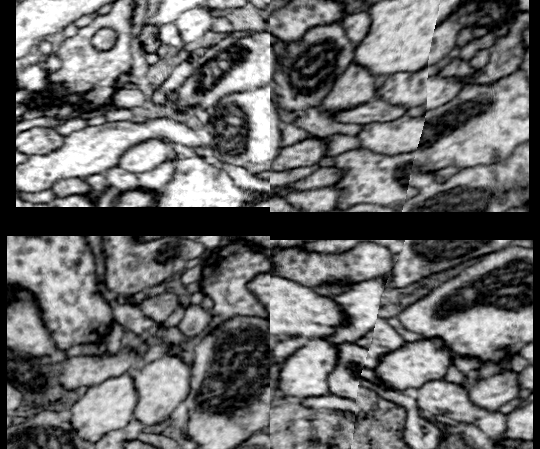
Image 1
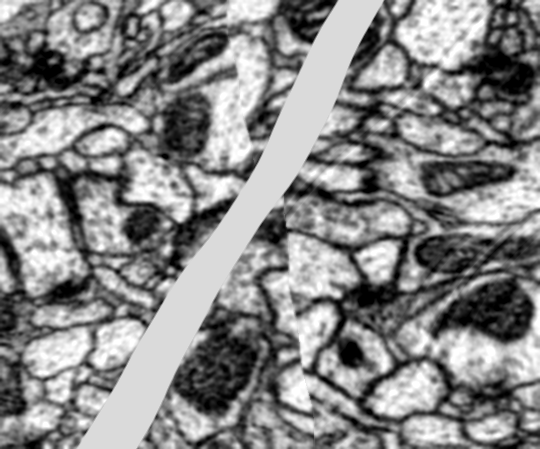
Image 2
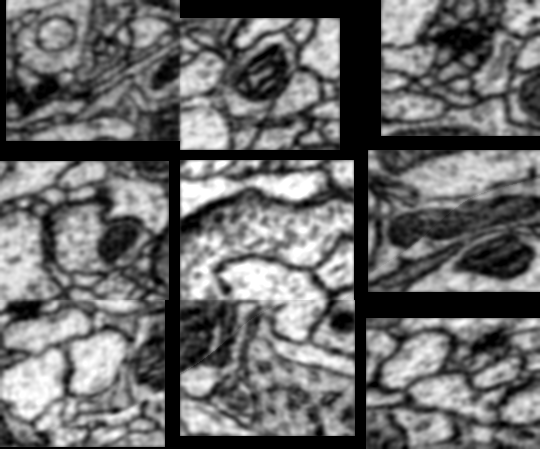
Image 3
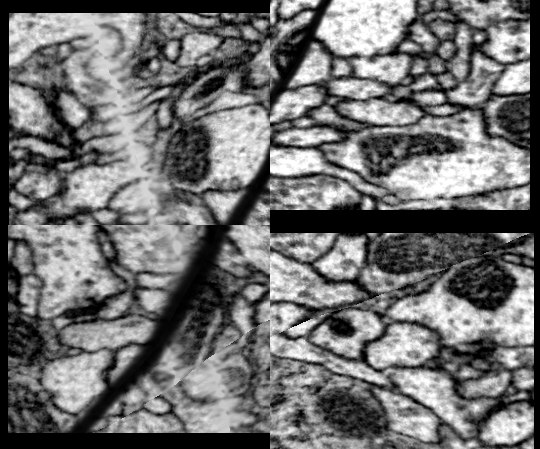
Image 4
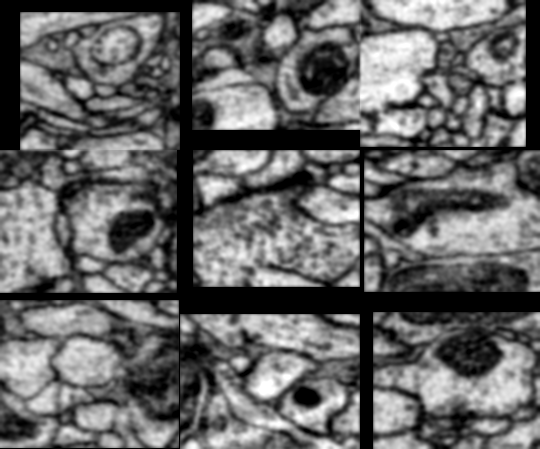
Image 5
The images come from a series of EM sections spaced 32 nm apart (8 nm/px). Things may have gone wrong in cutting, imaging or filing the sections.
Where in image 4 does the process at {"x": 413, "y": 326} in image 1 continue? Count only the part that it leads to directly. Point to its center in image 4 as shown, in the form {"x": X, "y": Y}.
{"x": 486, "y": 301}

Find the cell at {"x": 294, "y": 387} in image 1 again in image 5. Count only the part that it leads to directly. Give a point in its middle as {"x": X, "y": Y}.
{"x": 275, "y": 373}

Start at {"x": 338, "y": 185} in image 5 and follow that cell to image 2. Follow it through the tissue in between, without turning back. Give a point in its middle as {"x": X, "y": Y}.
{"x": 349, "y": 153}

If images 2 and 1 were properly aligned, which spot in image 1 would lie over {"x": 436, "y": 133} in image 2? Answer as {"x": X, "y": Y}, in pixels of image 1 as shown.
{"x": 404, "y": 132}

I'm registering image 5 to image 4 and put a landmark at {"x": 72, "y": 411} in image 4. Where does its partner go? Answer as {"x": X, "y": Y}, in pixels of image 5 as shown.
{"x": 23, "y": 395}

